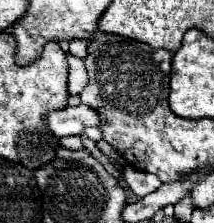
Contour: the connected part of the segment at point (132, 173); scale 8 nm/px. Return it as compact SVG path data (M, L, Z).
M127 166L125 172L123 172L123 178L127 182L127 186L131 188L133 194L137 196L147 196L151 194L153 190L157 190L161 186L161 180L155 176L155 174L149 174L149 172L141 172L133 166Z

